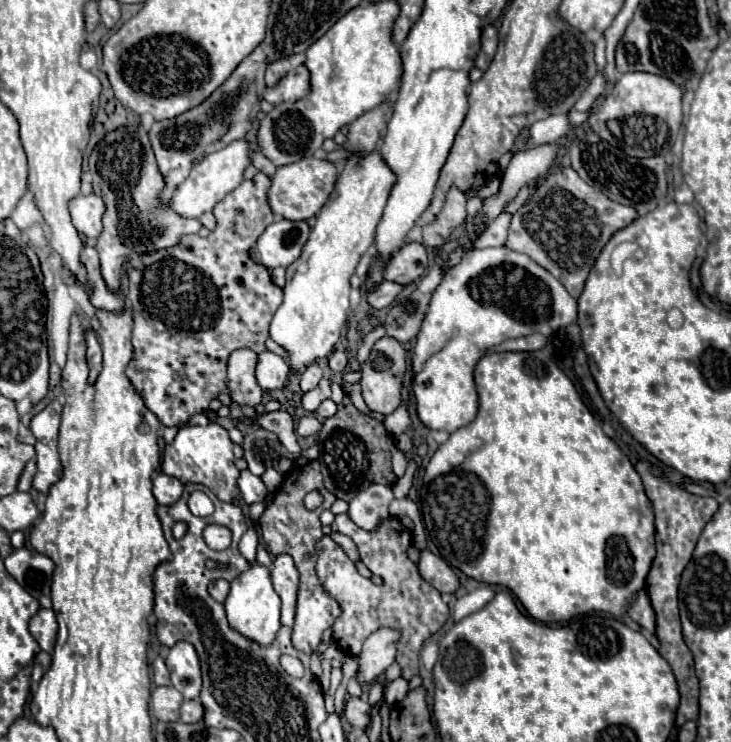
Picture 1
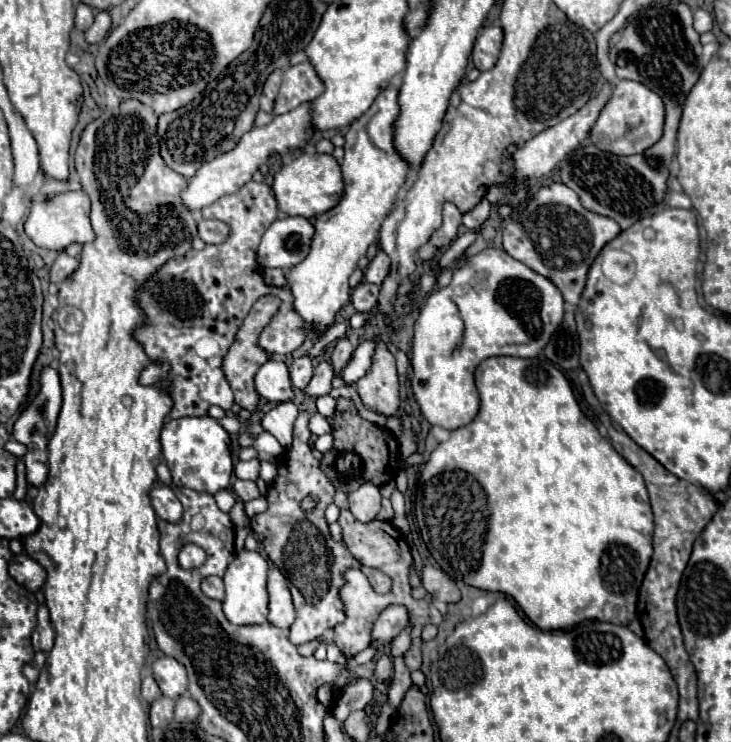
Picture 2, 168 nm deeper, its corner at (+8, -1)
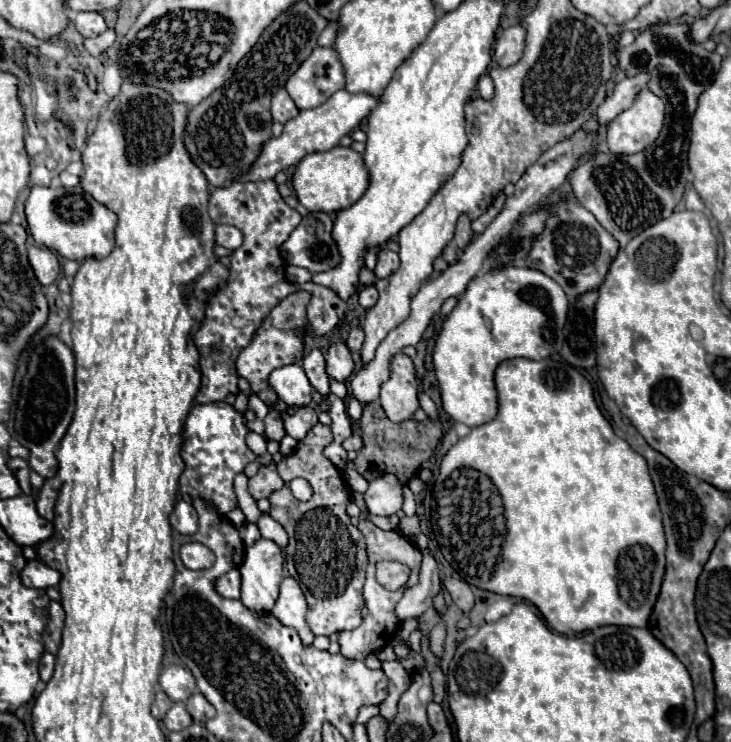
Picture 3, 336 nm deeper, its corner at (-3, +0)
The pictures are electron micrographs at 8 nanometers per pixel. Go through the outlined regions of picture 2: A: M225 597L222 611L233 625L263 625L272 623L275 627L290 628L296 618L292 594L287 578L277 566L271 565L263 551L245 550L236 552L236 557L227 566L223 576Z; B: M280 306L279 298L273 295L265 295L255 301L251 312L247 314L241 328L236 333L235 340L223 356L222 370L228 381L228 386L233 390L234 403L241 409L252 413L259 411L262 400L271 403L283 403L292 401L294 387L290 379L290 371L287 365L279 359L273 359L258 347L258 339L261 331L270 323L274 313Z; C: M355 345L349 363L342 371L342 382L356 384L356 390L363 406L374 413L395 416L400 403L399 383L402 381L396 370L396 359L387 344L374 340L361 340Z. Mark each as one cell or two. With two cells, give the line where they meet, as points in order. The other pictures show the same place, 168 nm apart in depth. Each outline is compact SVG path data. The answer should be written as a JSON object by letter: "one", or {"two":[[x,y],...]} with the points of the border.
{"A":{"two":[[271,565],[266,579],[268,597],[268,613],[266,618],[268,622]]},"B":{"two":[[270,358],[256,371],[253,377],[256,392],[262,399]]},"C":{"two":[[378,342],[373,349],[367,370],[356,383]]}}

